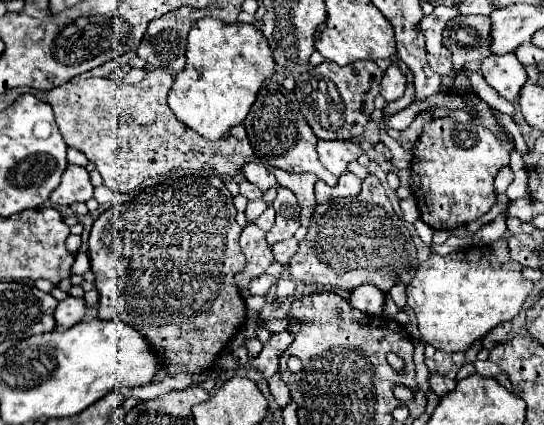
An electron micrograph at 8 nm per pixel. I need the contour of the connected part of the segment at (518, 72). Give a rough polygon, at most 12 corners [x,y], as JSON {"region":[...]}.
{"region":[[510,52],[482,62],[484,80],[514,102],[526,70]]}

